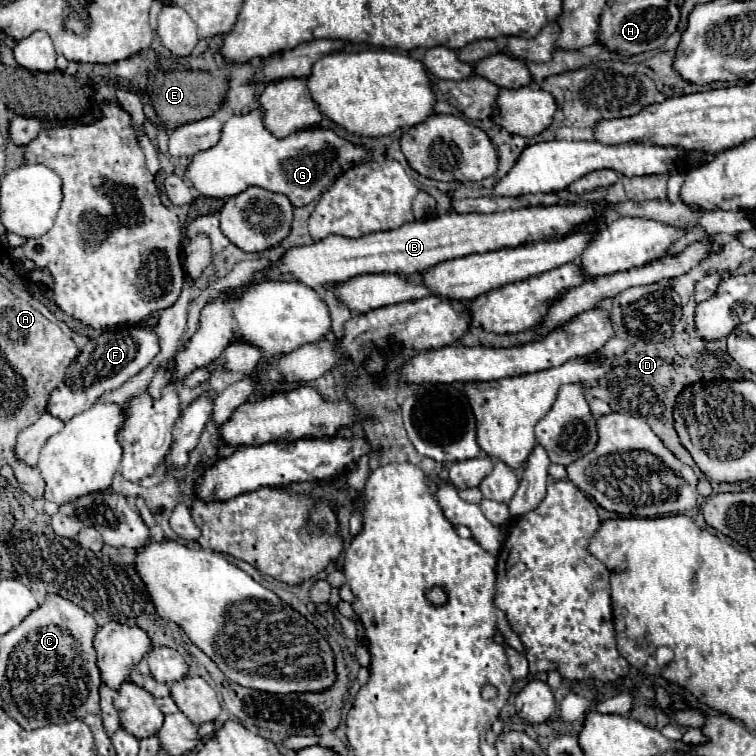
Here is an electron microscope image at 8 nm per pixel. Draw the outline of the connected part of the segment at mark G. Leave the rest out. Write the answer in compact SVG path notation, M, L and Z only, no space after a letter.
M263 110L231 116L223 124L223 134L217 146L193 156L187 166L187 180L203 196L225 198L237 196L249 186L261 186L269 192L285 194L295 208L311 204L335 182L347 168L367 162L371 150L341 138L331 128L307 128L291 132L285 138L273 136L263 124Z

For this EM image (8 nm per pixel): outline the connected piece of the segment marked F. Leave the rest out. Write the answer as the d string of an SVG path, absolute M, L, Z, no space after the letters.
M121 324L105 330L101 336L89 340L81 350L81 356L67 368L65 380L51 392L47 410L61 420L89 410L105 392L117 390L129 378L137 376L159 354L159 336L153 326L147 324Z

